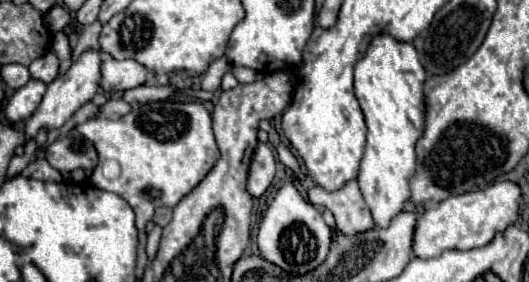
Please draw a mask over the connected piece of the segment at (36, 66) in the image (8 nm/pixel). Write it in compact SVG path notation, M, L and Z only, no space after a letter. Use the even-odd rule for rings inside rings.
M48 52L48 54L40 56L38 60L34 60L28 66L28 70L34 80L42 80L44 84L50 84L58 76L58 58L54 52Z

